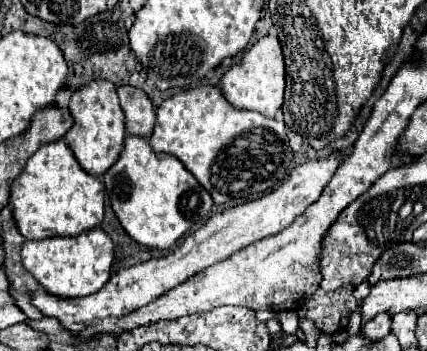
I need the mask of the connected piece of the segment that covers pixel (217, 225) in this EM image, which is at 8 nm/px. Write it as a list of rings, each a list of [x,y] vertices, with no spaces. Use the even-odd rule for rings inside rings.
[[[334,154],[326,160],[310,160],[310,162],[296,166],[290,172],[290,176],[286,178],[286,182],[282,182],[270,194],[214,214],[208,220],[208,224],[204,224],[200,230],[192,232],[184,240],[184,244],[180,244],[176,248],[176,252],[162,256],[162,258],[152,258],[152,260],[136,264],[132,268],[118,270],[108,280],[108,284],[96,294],[90,294],[84,298],[58,298],[54,294],[34,292],[32,304],[44,316],[52,316],[52,318],[60,320],[62,326],[74,334],[80,334],[80,330],[86,330],[86,326],[90,322],[94,322],[96,318],[122,318],[122,316],[130,314],[132,310],[138,310],[138,308],[154,302],[164,292],[186,282],[188,278],[206,270],[208,266],[216,264],[218,260],[226,260],[226,256],[232,256],[240,248],[244,248],[256,240],[262,240],[266,236],[278,234],[280,230],[290,226],[296,216],[300,216],[312,202],[318,200],[318,196],[322,194],[324,186],[330,182],[338,164],[340,164],[338,154]]]

